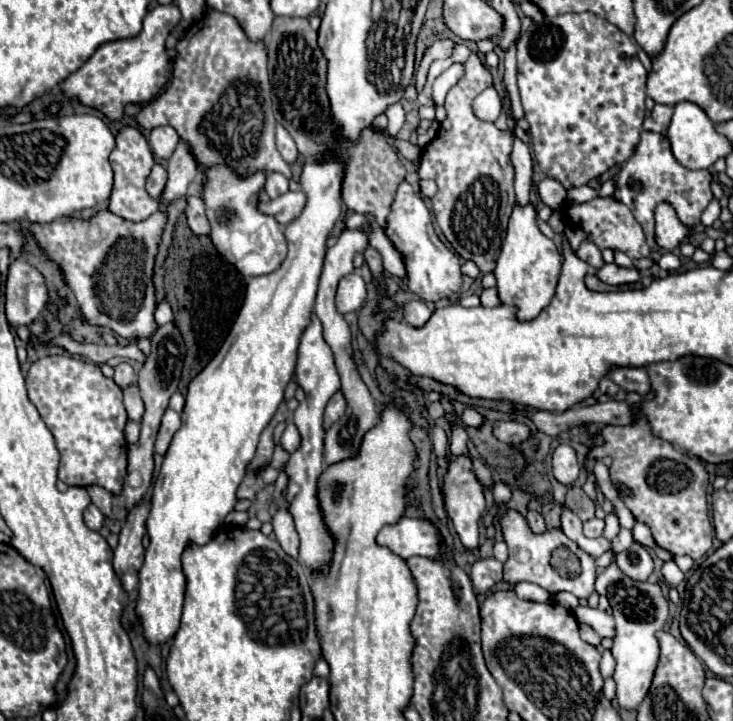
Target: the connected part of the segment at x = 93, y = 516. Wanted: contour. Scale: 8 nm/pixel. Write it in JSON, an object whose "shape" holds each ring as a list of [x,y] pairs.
{"shape":[[[90,504],[86,510],[84,510],[84,522],[90,530],[100,530],[102,524],[104,524],[104,514],[94,506]]]}

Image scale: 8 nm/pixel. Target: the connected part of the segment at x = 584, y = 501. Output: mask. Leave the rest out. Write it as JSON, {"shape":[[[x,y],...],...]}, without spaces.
{"shape":[[[568,488],[568,494],[566,494],[566,502],[564,502],[566,508],[570,508],[582,522],[590,520],[594,516],[594,510],[596,510],[596,504],[594,500],[582,490],[582,488]]]}

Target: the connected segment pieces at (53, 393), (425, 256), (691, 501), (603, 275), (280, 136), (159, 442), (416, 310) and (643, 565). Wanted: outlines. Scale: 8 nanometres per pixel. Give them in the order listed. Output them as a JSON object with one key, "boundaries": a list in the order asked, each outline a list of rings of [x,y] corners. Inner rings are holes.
{"boundaries":[[[[46,356],[46,358],[36,360],[36,362],[30,366],[30,370],[28,370],[28,374],[26,374],[26,388],[28,388],[28,398],[30,398],[30,402],[38,408],[38,412],[40,412],[44,424],[46,424],[48,430],[52,432],[52,436],[54,436],[54,440],[56,440],[56,446],[58,446],[58,450],[60,450],[62,460],[60,460],[60,468],[58,468],[58,478],[60,478],[62,482],[66,482],[68,486],[90,486],[90,484],[98,484],[98,486],[102,486],[104,490],[108,490],[110,494],[120,494],[120,490],[122,490],[122,486],[124,486],[124,478],[127,474],[128,452],[128,444],[126,438],[124,438],[124,426],[126,426],[126,422],[128,422],[128,416],[126,416],[126,410],[124,410],[124,404],[122,404],[122,390],[120,390],[120,386],[116,386],[116,382],[114,382],[112,378],[106,378],[106,376],[102,374],[102,370],[100,370],[98,364],[88,364],[88,362],[84,362],[84,360],[74,360],[74,358],[70,358],[70,356]]],[[[402,182],[396,190],[396,198],[392,202],[384,232],[396,246],[396,250],[402,254],[408,272],[408,288],[424,302],[438,302],[462,288],[462,272],[458,256],[440,242],[432,226],[430,210],[422,202],[420,194],[416,194],[408,182]]],[[[640,418],[636,424],[630,426],[604,426],[602,430],[604,438],[604,450],[608,456],[612,456],[612,466],[610,470],[610,480],[612,484],[620,484],[630,490],[630,494],[622,492],[624,504],[628,510],[634,514],[634,518],[642,524],[646,524],[656,540],[656,544],[670,554],[686,554],[692,560],[700,560],[712,546],[714,538],[714,528],[708,520],[708,504],[706,504],[706,488],[708,488],[708,472],[702,466],[700,460],[694,456],[688,456],[680,450],[676,450],[670,442],[664,442],[656,436],[652,436],[650,426],[644,418]]],[[[604,264],[596,270],[596,276],[606,282],[606,284],[612,284],[612,286],[622,286],[622,284],[632,284],[632,282],[638,282],[640,276],[638,276],[638,270],[632,270],[632,268],[620,268],[616,264]]],[[[276,126],[276,146],[278,146],[278,152],[280,156],[288,162],[288,164],[294,164],[296,158],[298,158],[298,148],[296,148],[296,142],[292,140],[292,136],[284,130],[284,126]]],[[[172,410],[172,416],[164,416],[162,418],[162,424],[160,424],[160,430],[158,430],[158,438],[156,438],[156,452],[160,456],[166,454],[168,450],[168,444],[172,440],[172,436],[176,434],[176,430],[180,428],[180,414],[176,414]]],[[[406,302],[404,304],[404,320],[412,326],[422,326],[430,318],[430,310],[424,302]]],[[[636,542],[630,546],[630,550],[616,554],[616,564],[620,566],[622,574],[628,574],[632,580],[648,580],[654,568],[648,550]]]]}

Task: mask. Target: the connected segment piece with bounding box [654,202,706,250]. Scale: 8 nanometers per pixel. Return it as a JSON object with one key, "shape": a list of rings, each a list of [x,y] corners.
{"shape":[[[660,202],[654,210],[654,220],[656,220],[656,242],[664,250],[674,250],[678,248],[686,236],[703,232],[706,227],[702,224],[690,228],[684,226],[678,220],[676,210],[668,202]]]}

